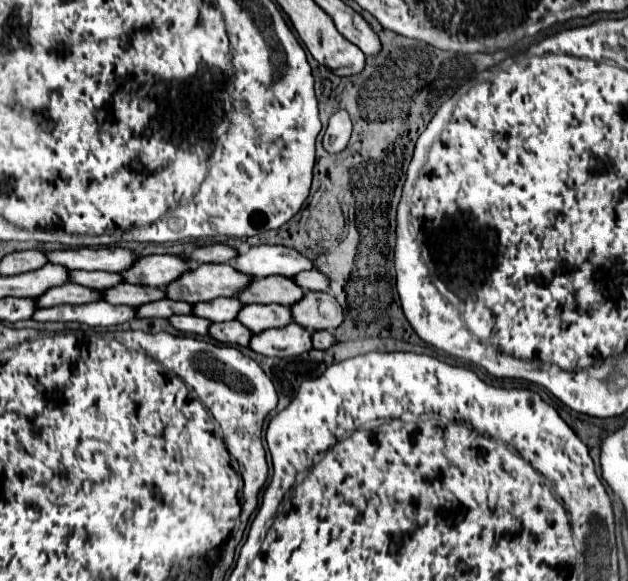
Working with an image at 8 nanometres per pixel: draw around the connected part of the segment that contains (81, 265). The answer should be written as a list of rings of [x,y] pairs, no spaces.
[[[76,248],[76,250],[52,250],[44,254],[50,264],[58,264],[68,270],[122,272],[130,268],[130,264],[136,260],[136,256],[124,248]]]

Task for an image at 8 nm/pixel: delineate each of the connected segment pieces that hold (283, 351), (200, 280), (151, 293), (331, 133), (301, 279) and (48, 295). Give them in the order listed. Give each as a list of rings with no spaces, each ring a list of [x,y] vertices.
[[[290,322],[282,328],[270,328],[266,332],[254,334],[248,344],[256,354],[262,356],[298,356],[302,352],[308,352],[312,348],[310,344],[310,332],[306,328],[300,328],[298,324]]]
[[[198,264],[190,268],[186,276],[164,286],[164,290],[168,300],[196,304],[218,296],[234,296],[250,280],[250,276],[236,272],[230,264]]]
[[[116,284],[112,288],[102,290],[102,300],[108,304],[126,304],[126,306],[138,306],[146,302],[154,302],[158,298],[164,298],[164,292],[160,288],[148,288],[148,286],[134,286],[134,284]]]
[[[336,112],[332,118],[330,118],[330,124],[326,128],[326,134],[324,134],[324,140],[322,140],[322,146],[326,152],[330,154],[338,154],[346,148],[348,144],[348,138],[350,138],[350,132],[352,132],[352,122],[348,118],[346,112]]]
[[[304,270],[296,276],[292,276],[292,280],[304,290],[326,290],[328,288],[328,278],[324,274],[318,274],[316,270]]]
[[[66,282],[62,286],[52,286],[42,296],[38,296],[36,308],[50,308],[58,304],[86,304],[96,300],[100,300],[100,290],[90,290],[90,288],[82,288],[78,284]]]

